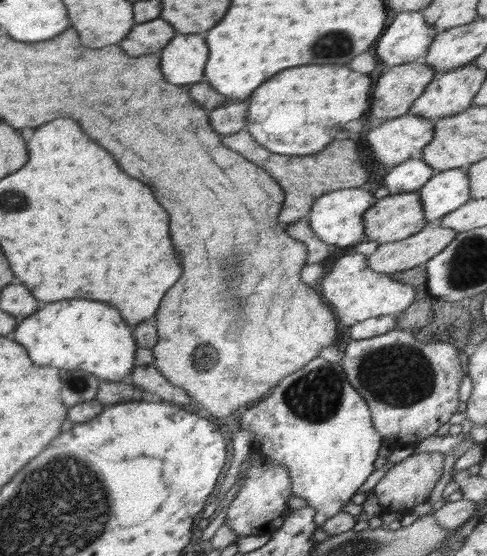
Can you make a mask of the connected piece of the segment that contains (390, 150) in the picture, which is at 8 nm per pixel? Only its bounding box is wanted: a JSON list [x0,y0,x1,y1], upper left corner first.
[367,112,435,169]

